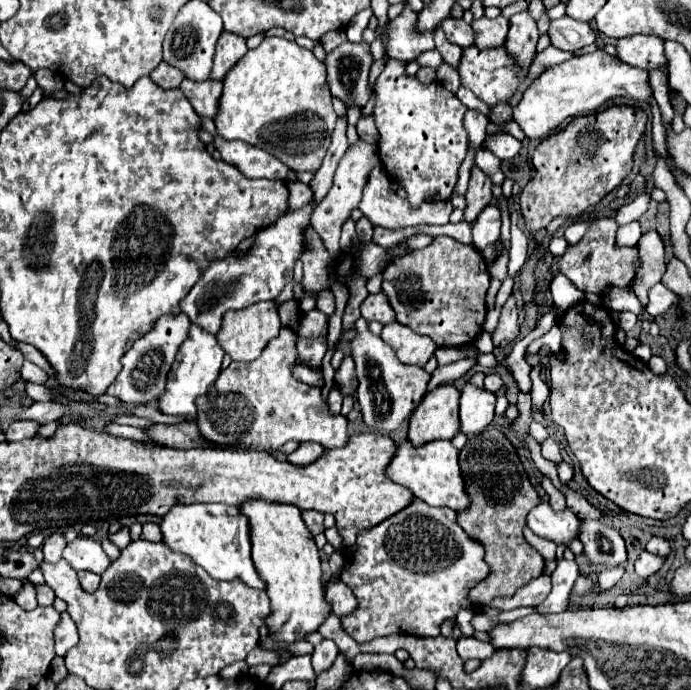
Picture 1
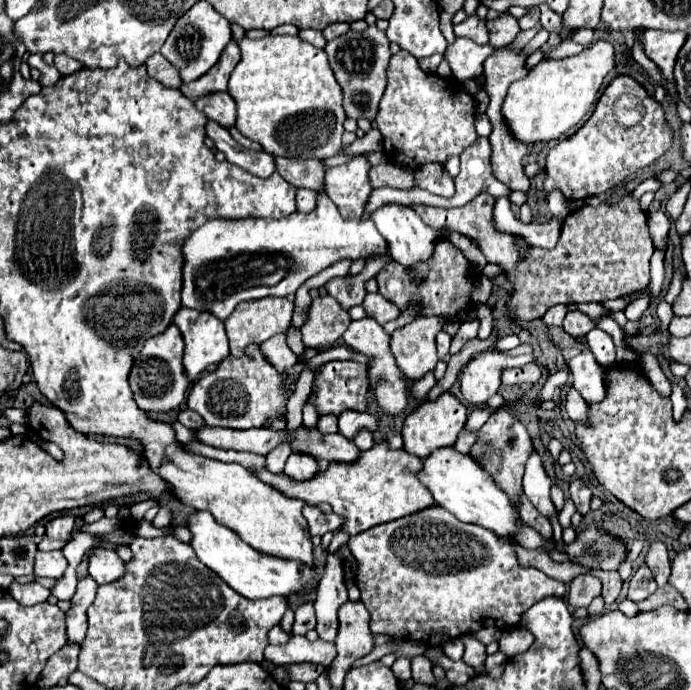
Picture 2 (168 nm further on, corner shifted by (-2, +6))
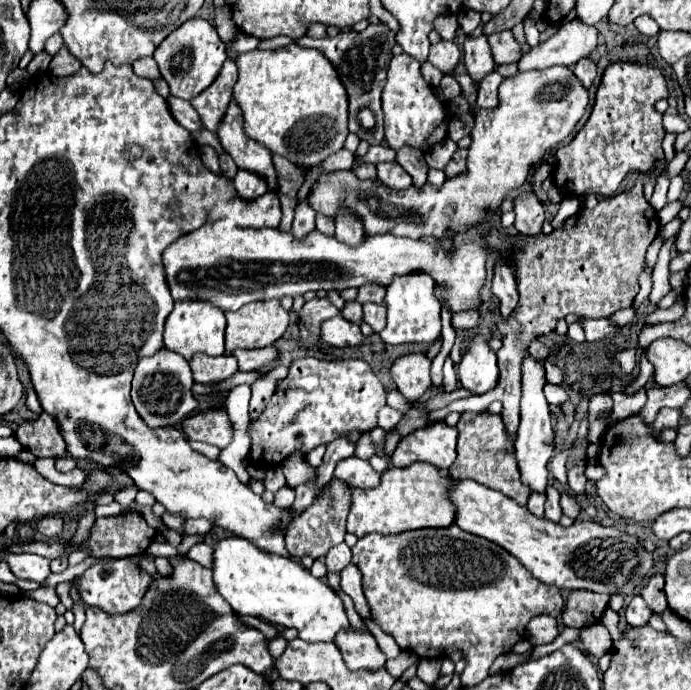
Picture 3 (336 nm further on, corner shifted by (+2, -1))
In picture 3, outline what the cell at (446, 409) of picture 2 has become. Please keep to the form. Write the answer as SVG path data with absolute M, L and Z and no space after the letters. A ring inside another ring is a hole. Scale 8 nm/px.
M443 422L429 424L399 442L391 464L395 468L407 468L413 462L429 462L447 470L457 458L455 442L457 428L445 426Z

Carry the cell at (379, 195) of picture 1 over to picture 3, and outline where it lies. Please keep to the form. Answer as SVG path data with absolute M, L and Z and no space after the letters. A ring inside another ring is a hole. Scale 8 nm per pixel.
M397 276L387 288L387 326L381 338L387 344L431 344L441 336L441 304L433 300L433 282L429 276Z

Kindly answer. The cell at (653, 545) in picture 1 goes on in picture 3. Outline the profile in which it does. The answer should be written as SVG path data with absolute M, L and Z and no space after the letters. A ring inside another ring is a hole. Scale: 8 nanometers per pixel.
M655 574L651 576L649 584L641 590L641 598L645 600L647 608L653 612L653 614L663 614L667 610L667 600L665 600L665 592L663 592L663 576L661 574Z

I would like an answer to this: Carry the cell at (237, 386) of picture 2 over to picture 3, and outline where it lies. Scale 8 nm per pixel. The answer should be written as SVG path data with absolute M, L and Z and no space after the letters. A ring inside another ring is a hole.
M193 356L189 360L193 370L193 380L199 384L213 384L221 382L237 372L237 360L233 356Z

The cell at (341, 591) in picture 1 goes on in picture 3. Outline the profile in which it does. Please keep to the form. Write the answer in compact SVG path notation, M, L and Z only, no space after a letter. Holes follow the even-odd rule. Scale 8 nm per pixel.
M343 632L335 640L349 670L381 670L385 666L385 654L377 646L377 640L369 632Z

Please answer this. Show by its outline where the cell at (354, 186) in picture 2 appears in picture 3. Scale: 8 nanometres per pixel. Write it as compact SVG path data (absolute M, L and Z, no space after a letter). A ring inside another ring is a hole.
M339 214L335 218L335 226L337 226L337 232L335 232L337 240L341 240L349 246L359 246L363 242L363 226L357 218L347 216L347 214Z

